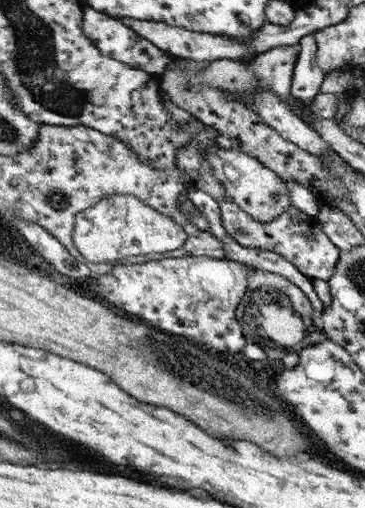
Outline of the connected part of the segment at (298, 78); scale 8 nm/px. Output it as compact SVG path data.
M314 34L302 36L300 44L301 55L298 56L297 66L294 68L293 80L291 80L290 94L302 101L313 102L313 97L321 94L319 86L324 81L326 74L316 63L316 40Z

